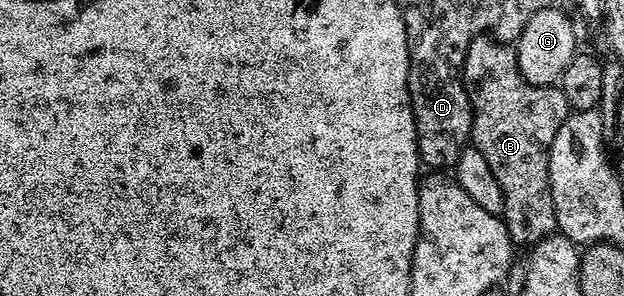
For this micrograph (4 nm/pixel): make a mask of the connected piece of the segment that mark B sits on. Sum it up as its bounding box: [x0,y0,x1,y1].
[463,36,569,248]

